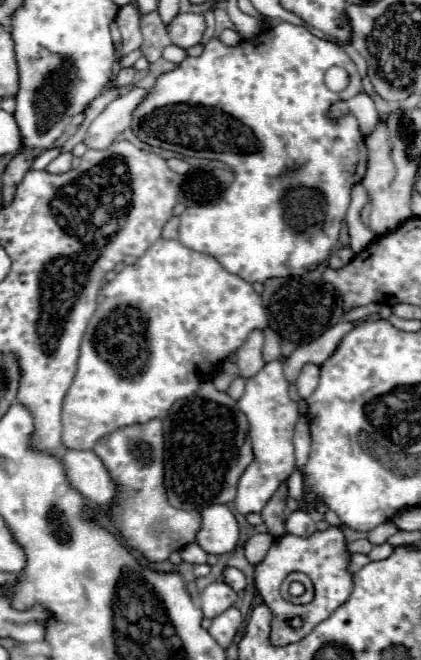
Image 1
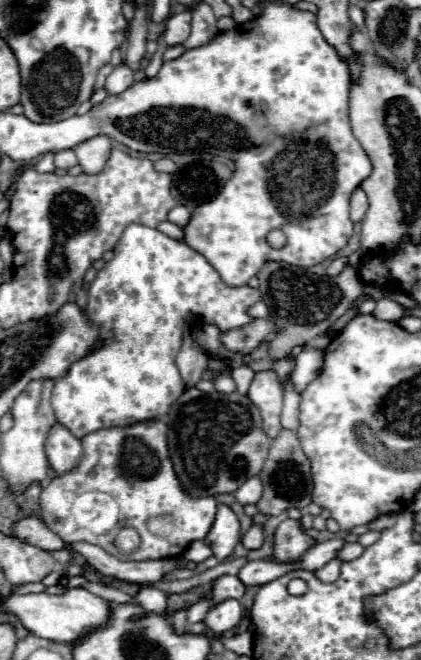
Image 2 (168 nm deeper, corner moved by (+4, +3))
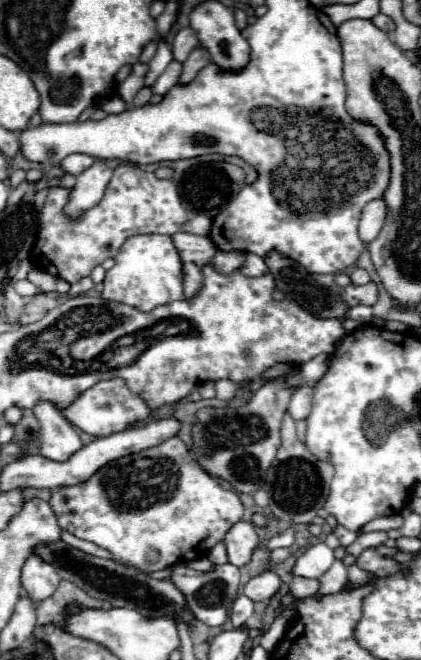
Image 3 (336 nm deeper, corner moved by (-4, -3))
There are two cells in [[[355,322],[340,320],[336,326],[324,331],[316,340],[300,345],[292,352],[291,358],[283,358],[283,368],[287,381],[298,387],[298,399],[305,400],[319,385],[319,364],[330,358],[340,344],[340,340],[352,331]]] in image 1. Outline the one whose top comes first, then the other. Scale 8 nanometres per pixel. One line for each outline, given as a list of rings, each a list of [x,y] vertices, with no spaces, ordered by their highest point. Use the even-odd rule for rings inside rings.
[[[340,320],[336,326],[324,331],[323,335],[320,335],[316,340],[300,345],[292,352],[291,358],[283,358],[282,363],[287,381],[294,384],[305,363],[322,364],[330,358],[342,337],[352,331],[355,324],[355,322]]]
[[[305,363],[300,370],[300,374],[298,374],[298,378],[295,379],[293,384],[294,388],[295,386],[298,387],[298,393],[300,393],[300,396],[297,396],[298,399],[308,399],[314,390],[317,389],[319,378],[319,364]]]

